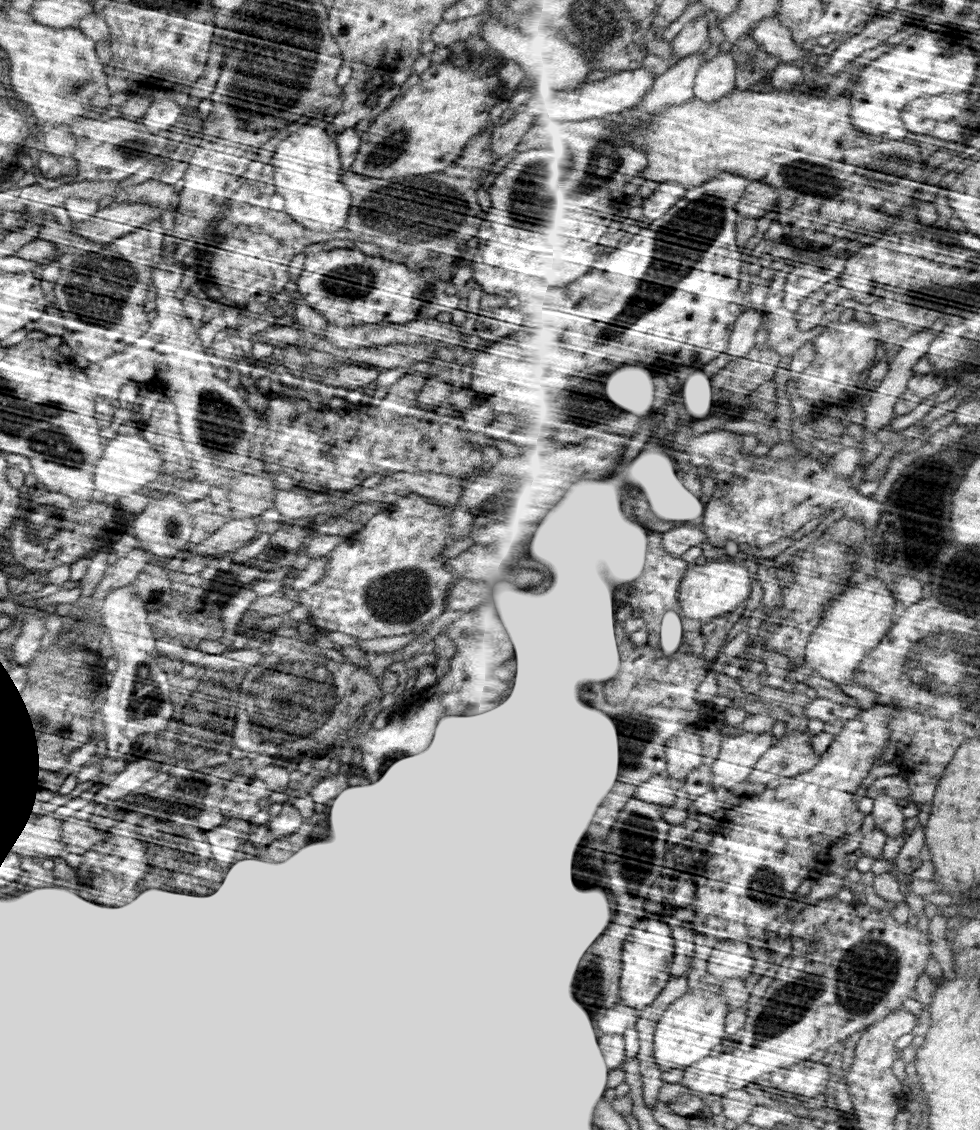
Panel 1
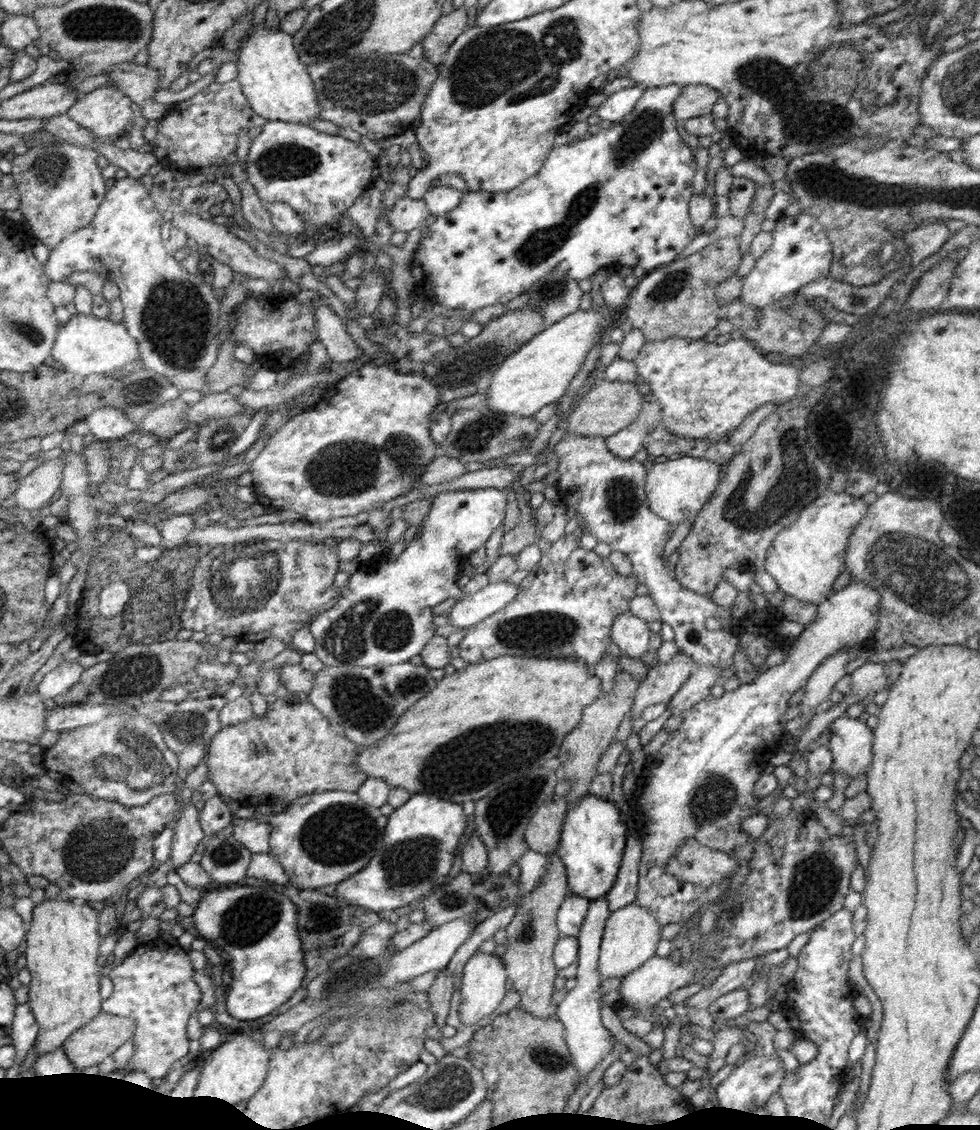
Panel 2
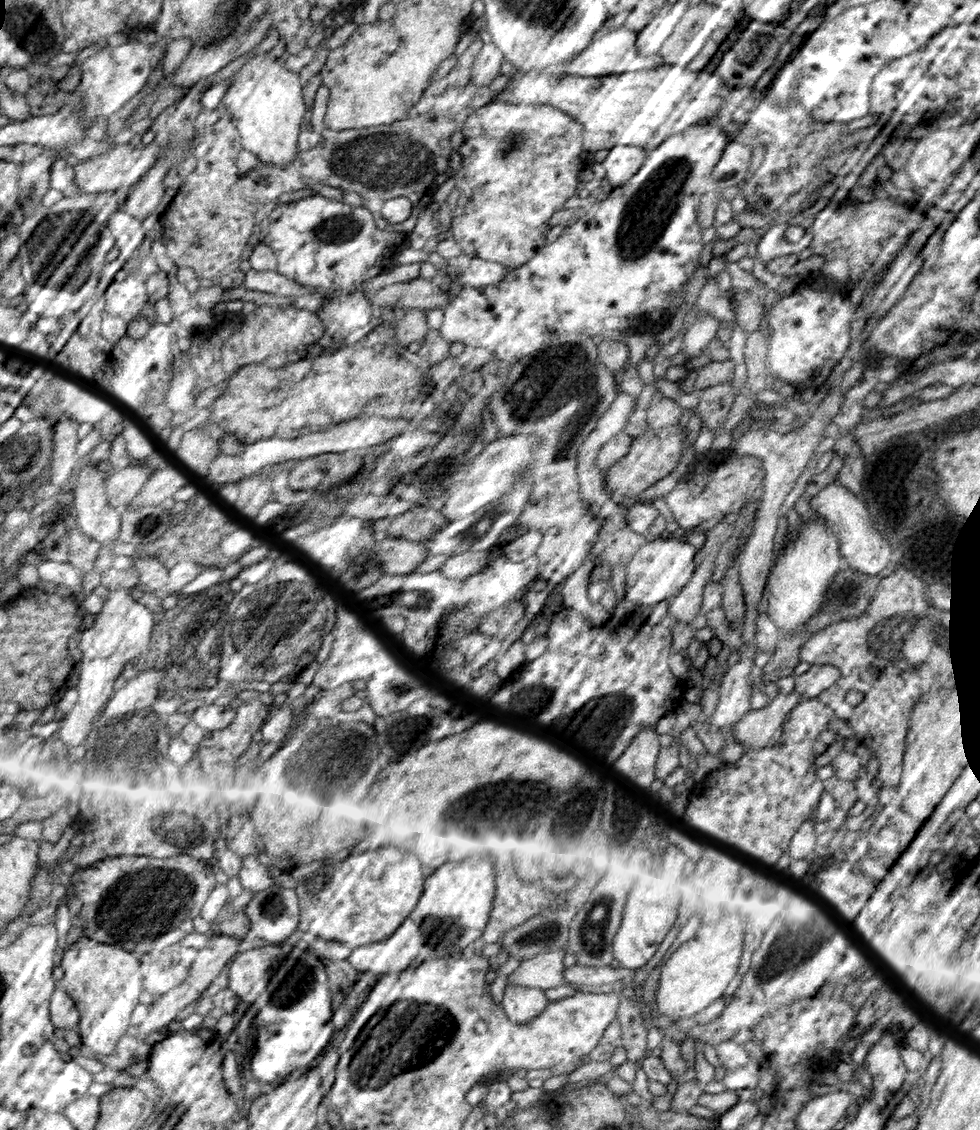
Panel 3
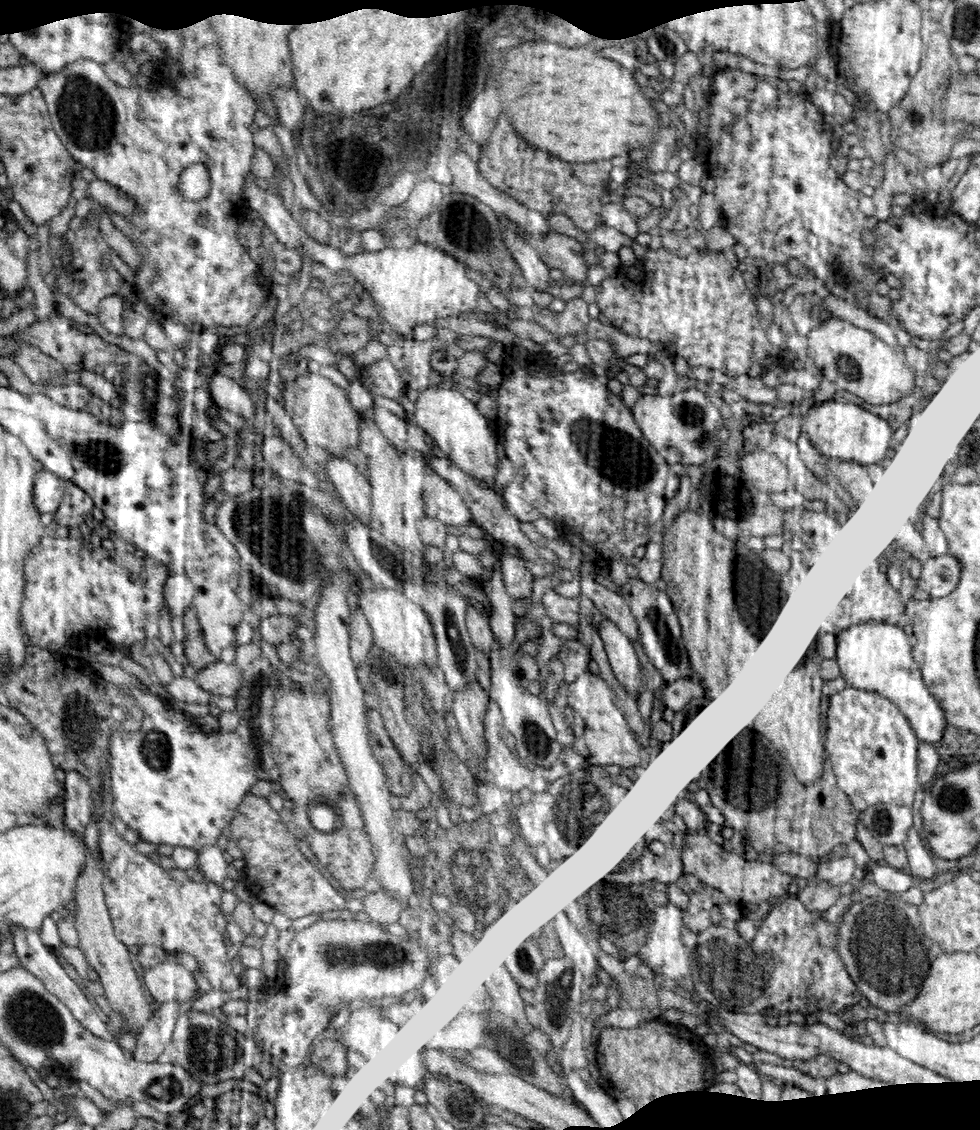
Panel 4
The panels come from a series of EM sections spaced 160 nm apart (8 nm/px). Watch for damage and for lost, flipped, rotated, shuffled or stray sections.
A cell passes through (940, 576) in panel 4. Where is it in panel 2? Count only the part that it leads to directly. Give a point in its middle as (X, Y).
(484, 976)

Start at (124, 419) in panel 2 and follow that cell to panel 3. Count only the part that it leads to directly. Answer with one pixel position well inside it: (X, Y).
(131, 378)

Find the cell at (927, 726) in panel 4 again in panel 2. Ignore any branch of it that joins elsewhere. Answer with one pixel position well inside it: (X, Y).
(421, 837)

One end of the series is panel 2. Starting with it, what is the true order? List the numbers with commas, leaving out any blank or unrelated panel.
2, 1, 3, 4

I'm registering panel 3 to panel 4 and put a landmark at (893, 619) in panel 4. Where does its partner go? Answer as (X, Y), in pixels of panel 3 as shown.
(481, 930)

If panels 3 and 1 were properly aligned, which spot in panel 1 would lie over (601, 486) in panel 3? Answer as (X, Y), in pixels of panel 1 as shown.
(639, 508)

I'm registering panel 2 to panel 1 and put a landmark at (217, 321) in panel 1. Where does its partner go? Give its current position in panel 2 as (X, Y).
(169, 197)

